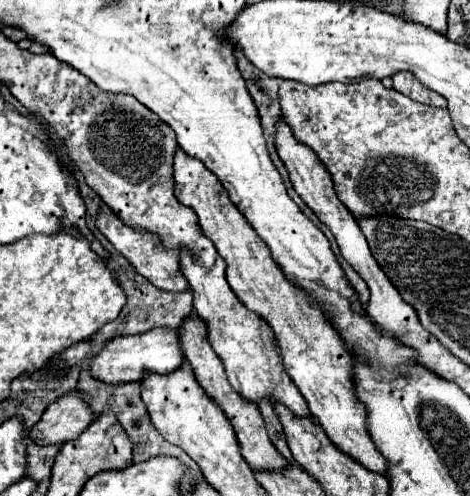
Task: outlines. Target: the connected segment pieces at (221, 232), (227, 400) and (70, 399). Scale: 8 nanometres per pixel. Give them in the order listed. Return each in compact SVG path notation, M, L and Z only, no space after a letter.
M179 147L173 167L175 195L179 197L179 201L183 201L183 205L191 207L197 213L203 235L213 241L217 253L225 259L227 281L233 293L247 309L261 315L273 327L277 343L281 347L285 371L305 397L311 415L343 453L357 459L369 471L385 475L387 461L383 461L381 453L369 437L369 431L365 427L365 407L355 399L355 387L351 381L353 367L343 339L339 339L333 325L327 325L327 319L309 301L309 295L285 279L281 267L273 261L269 247L233 205L219 179L197 159L185 155Z
M193 313L193 317L187 317L187 321L183 321L183 325L179 327L179 341L181 341L183 355L191 363L199 385L209 393L209 397L223 409L223 413L231 421L237 443L239 443L239 451L243 459L249 463L249 467L251 469L283 469L287 461L283 461L283 455L269 441L269 435L265 431L263 417L257 405L251 405L251 401L243 401L243 397L239 397L235 389L231 389L231 383L227 381L227 375L223 371L223 363L219 361L211 343L207 341L207 329L203 329L203 321L199 321L197 313Z
M69 391L45 409L41 421L35 425L41 437L33 437L33 443L61 447L65 441L79 437L91 423L93 413L89 405L77 391Z

